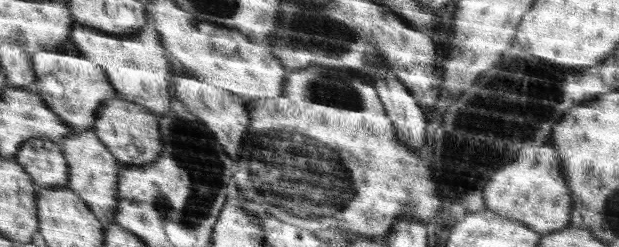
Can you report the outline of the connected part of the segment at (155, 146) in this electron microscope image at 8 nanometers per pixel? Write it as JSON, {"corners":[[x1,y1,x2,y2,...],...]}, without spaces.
{"corners":[[119,96,114,99,99,109,98,120,92,126,92,130,103,141,104,146,107,146,108,150,123,164,142,166,158,161,164,150,158,115]]}

